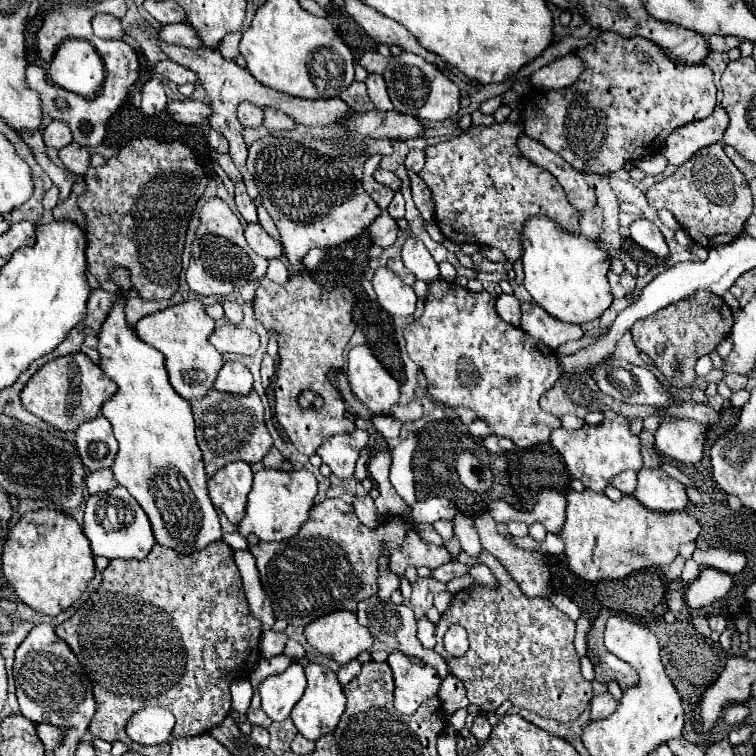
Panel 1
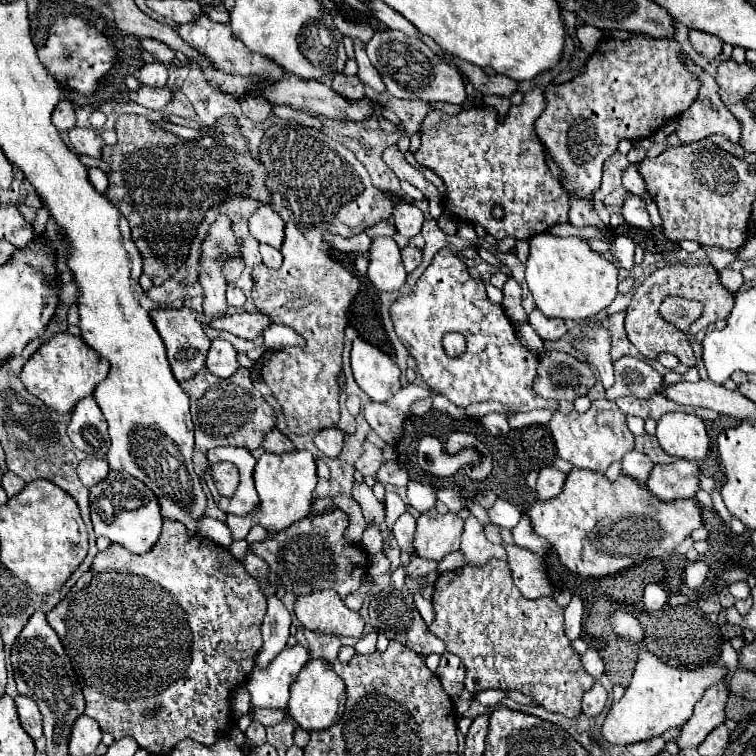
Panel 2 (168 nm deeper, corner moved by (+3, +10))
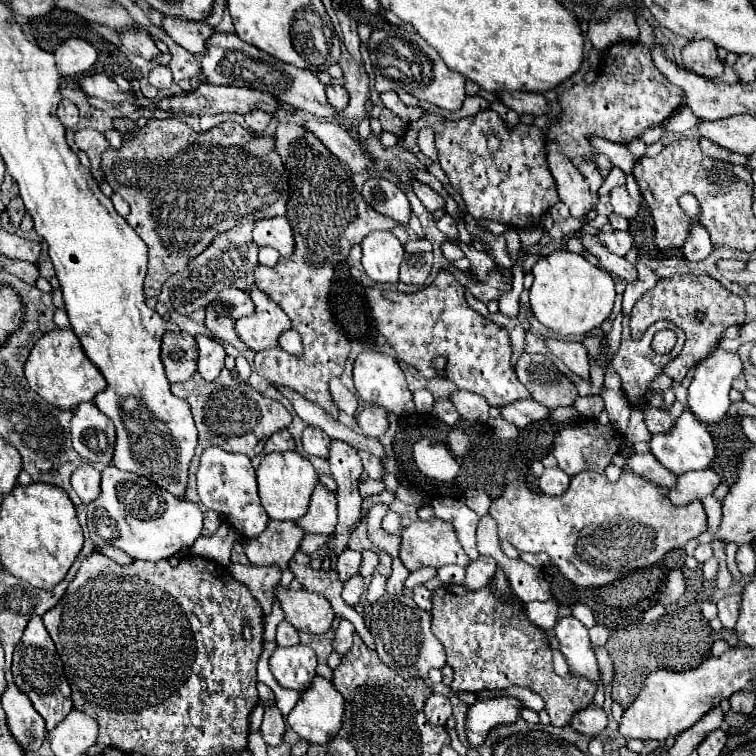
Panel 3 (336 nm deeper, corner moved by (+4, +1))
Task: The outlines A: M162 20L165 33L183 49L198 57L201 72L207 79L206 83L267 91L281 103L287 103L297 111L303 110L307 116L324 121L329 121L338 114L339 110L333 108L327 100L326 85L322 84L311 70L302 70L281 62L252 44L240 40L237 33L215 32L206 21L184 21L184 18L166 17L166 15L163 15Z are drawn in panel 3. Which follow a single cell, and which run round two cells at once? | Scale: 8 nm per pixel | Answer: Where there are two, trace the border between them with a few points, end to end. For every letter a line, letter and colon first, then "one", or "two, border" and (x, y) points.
A: two, border (213, 30), (205, 41), (205, 48), (199, 57)

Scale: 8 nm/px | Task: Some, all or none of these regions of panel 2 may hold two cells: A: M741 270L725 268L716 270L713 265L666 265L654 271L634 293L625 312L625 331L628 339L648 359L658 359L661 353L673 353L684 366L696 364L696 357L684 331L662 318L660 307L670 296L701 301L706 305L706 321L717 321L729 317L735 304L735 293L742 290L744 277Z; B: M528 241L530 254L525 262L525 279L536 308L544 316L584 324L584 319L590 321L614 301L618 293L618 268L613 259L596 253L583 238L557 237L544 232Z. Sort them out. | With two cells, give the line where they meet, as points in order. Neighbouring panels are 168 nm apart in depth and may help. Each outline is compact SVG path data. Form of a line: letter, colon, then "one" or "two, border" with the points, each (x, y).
A: two, border (719, 272), (719, 280), (734, 294)
B: one

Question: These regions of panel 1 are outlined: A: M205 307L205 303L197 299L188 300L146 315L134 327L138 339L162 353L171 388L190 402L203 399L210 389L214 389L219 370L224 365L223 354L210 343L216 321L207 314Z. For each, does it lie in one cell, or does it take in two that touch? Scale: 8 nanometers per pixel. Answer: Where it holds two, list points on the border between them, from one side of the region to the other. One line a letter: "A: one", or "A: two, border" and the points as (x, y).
A: one

